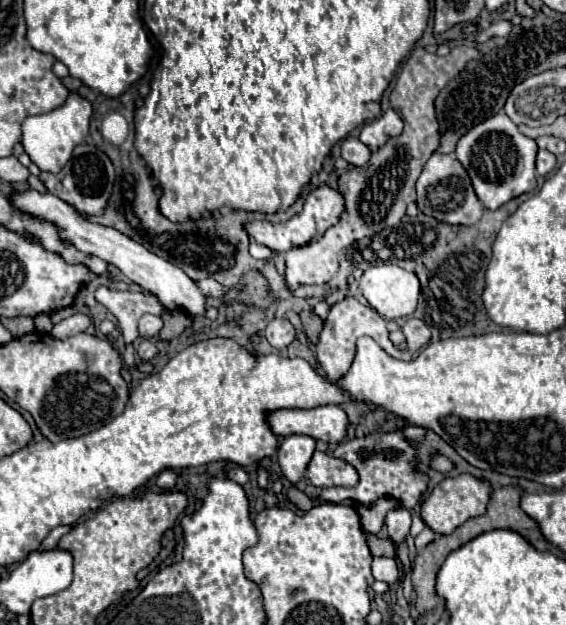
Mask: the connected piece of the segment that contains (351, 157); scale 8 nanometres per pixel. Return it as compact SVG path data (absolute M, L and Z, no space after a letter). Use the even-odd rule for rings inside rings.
M346 138L342 142L342 158L352 166L366 166L372 152L366 144L362 144L358 138Z

